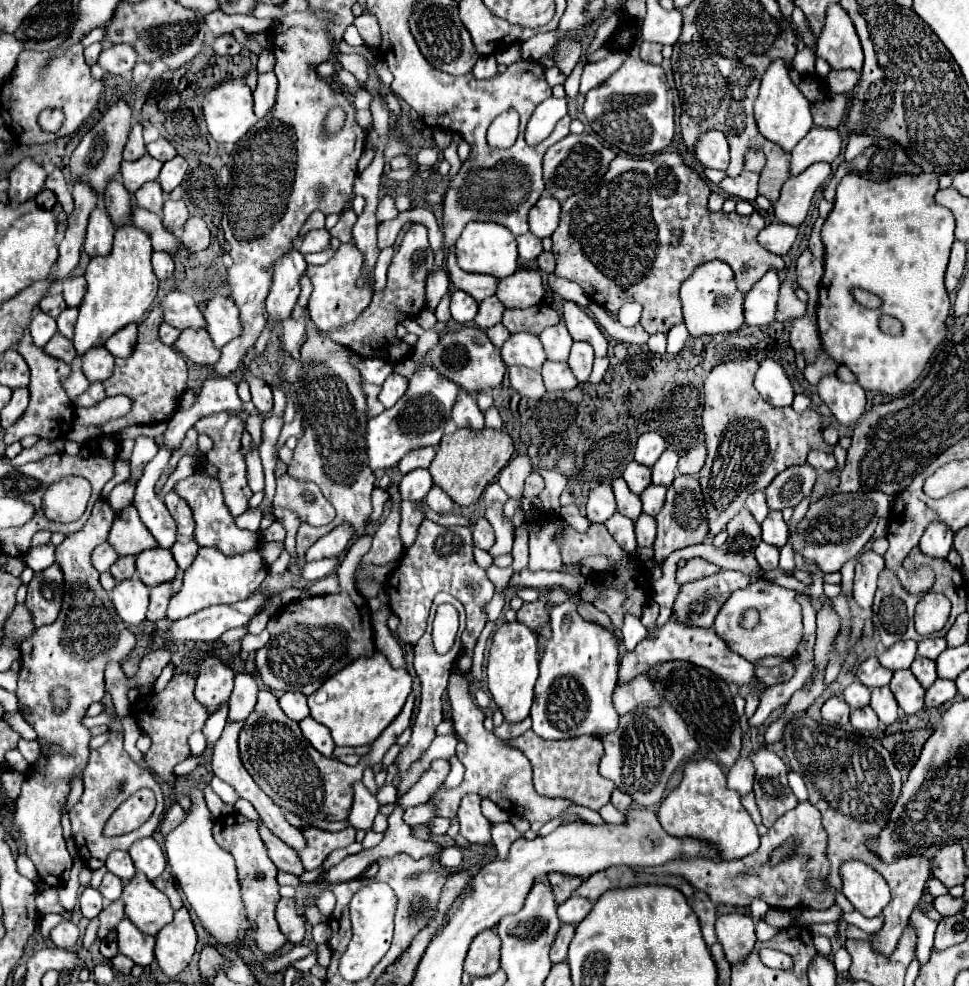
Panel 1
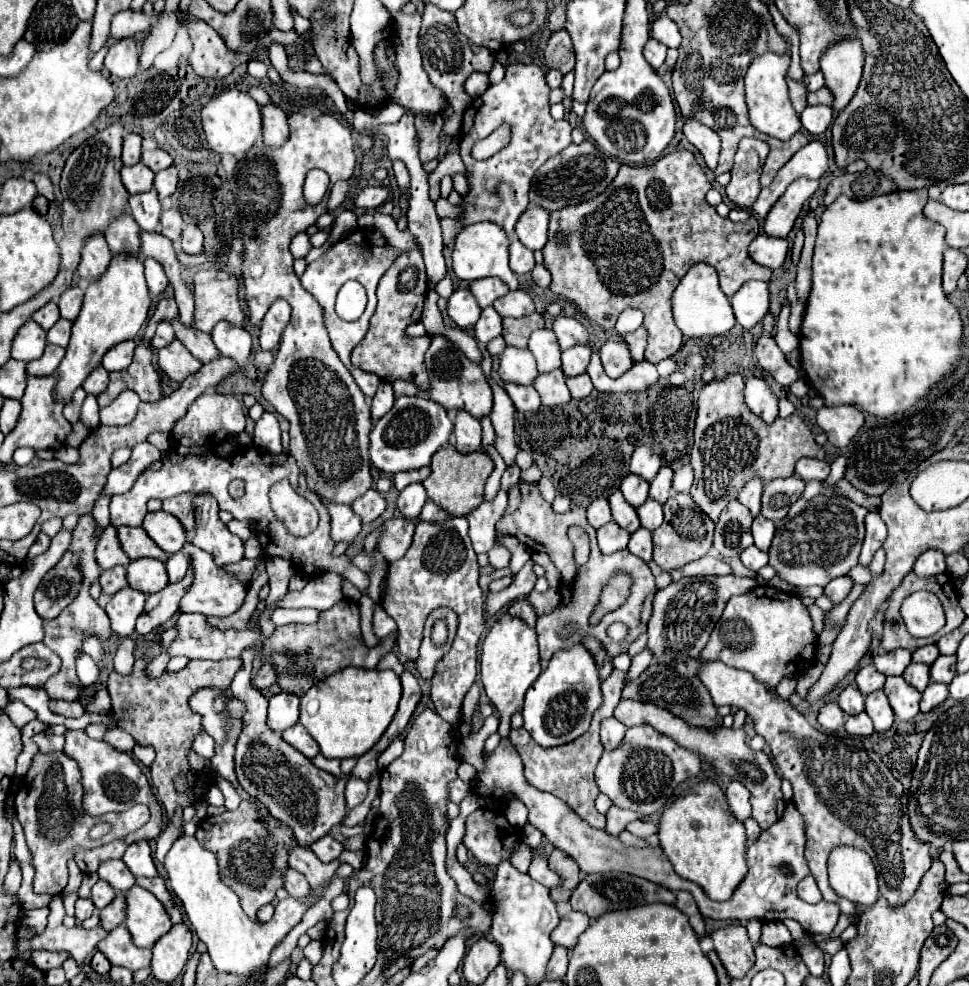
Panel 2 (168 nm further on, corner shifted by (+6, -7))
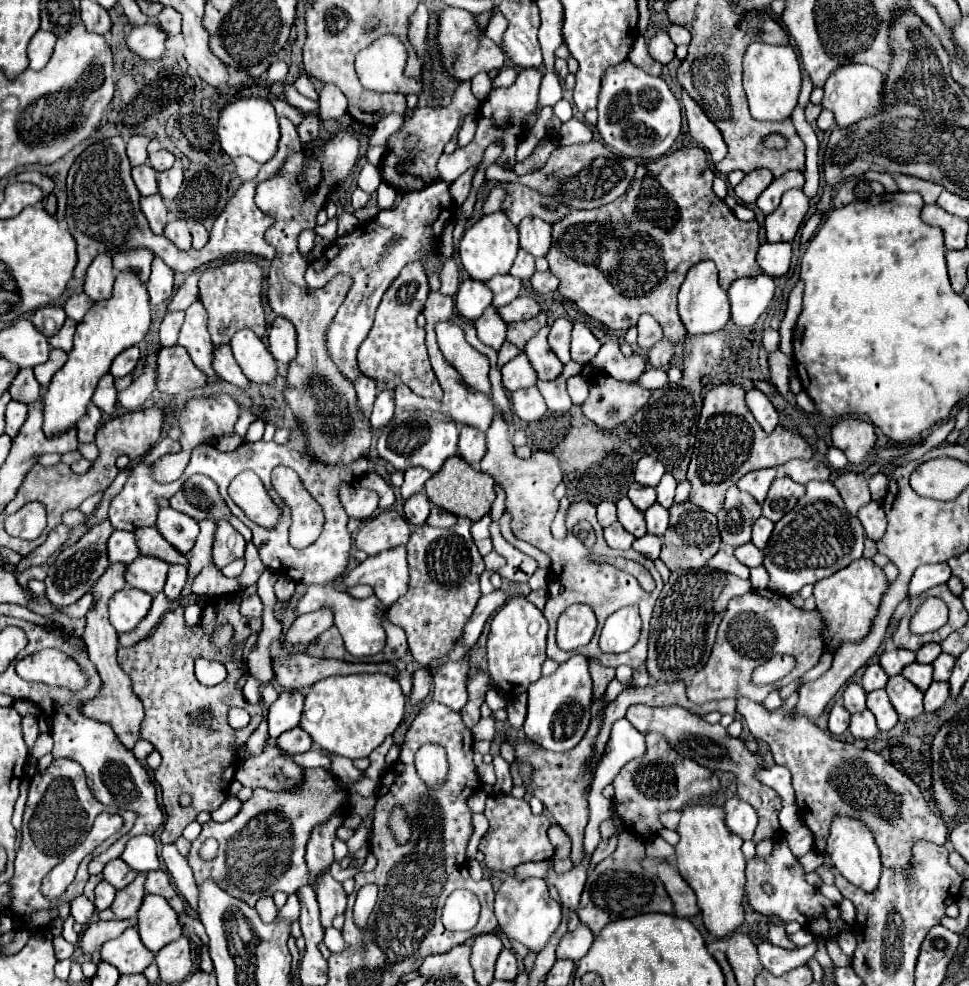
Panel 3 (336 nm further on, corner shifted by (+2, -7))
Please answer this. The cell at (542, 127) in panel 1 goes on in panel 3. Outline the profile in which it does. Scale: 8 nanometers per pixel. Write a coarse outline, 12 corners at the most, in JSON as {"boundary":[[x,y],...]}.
{"boundary":[[559,100],[553,106],[555,116],[561,122],[573,118],[571,104],[567,100]]}

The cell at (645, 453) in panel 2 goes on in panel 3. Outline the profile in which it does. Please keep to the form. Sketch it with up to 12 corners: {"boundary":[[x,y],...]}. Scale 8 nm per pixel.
{"boundary":[[653,456],[635,466],[635,482],[657,486],[665,466]]}

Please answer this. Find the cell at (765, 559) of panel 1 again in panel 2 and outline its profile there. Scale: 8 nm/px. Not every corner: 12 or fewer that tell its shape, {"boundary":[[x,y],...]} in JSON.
{"boundary":[[749,546],[741,552],[741,562],[757,572],[767,566],[769,556]]}

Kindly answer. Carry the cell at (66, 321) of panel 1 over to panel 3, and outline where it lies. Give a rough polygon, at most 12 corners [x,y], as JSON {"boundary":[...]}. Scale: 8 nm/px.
{"boundary":[[67,318],[49,344],[71,352],[77,322]]}

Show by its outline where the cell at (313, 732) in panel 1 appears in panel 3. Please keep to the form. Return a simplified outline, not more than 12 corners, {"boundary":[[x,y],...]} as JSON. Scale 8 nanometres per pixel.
{"boundary":[[299,726],[277,738],[279,750],[289,756],[307,752],[313,744]]}

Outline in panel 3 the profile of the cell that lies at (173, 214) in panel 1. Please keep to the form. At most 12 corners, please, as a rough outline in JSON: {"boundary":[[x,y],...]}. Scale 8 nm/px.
{"boundary":[[169,222],[165,236],[181,250],[191,248],[185,222]]}

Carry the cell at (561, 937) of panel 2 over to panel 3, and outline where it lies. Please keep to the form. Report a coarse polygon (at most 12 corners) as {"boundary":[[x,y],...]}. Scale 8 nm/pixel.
{"boundary":[[579,924],[557,946],[557,958],[577,962],[593,944],[591,930]]}

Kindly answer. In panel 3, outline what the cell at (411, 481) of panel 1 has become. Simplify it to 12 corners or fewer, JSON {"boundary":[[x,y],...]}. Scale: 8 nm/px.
{"boundary":[[423,492],[405,502],[405,518],[425,524],[431,504]]}

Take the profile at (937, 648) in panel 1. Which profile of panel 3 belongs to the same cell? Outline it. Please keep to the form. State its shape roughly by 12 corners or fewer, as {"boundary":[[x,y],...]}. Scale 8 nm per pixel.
{"boundary":[[935,642],[917,650],[917,662],[931,664],[941,646]]}

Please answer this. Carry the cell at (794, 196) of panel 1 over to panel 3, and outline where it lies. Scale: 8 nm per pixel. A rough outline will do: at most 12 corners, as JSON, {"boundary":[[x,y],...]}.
{"boundary":[[785,192],[765,218],[767,242],[791,242],[805,220],[809,198]]}

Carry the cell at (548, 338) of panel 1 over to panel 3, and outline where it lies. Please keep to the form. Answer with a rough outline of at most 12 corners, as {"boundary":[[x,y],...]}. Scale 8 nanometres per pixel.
{"boundary":[[550,325],[523,350],[539,380],[555,380],[561,360],[547,344]]}

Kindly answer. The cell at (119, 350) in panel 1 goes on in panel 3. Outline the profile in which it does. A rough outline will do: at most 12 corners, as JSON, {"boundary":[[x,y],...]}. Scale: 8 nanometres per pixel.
{"boundary":[[131,346],[113,360],[111,374],[123,378],[135,370],[139,348]]}

